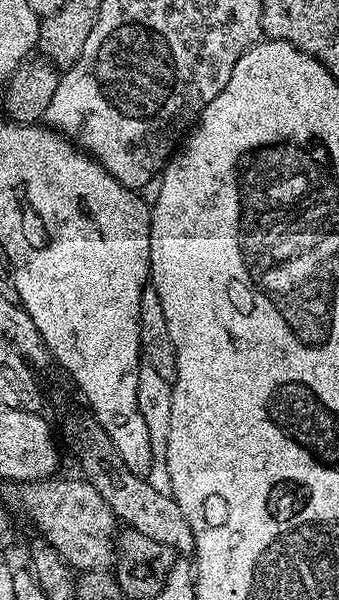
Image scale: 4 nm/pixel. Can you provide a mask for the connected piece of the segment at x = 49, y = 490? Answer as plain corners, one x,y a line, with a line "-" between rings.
45,478
39,482
24,482
20,488
20,508
28,515
28,520
41,532
43,543
59,552
69,565
76,570
108,570
113,567
118,556
118,519
102,496
84,478
60,480

